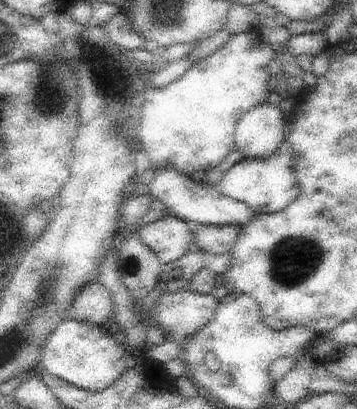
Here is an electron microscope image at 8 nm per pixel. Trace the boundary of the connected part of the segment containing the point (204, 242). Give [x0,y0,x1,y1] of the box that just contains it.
[193,225,239,255]

